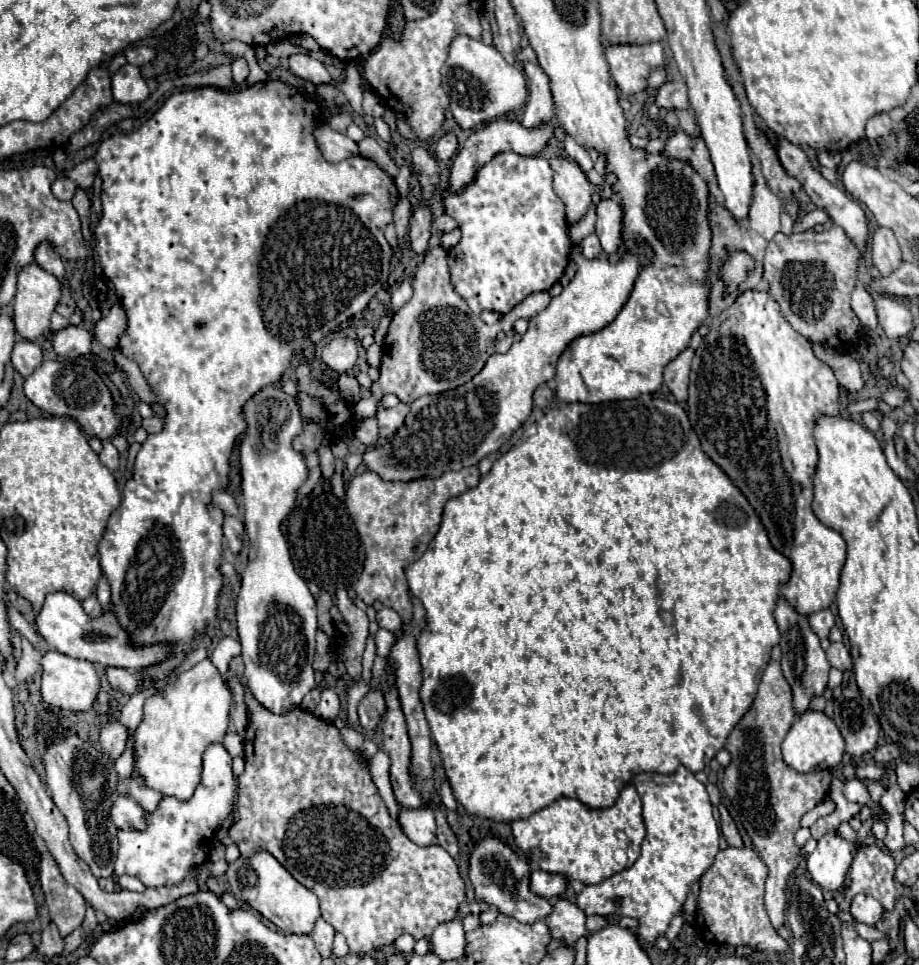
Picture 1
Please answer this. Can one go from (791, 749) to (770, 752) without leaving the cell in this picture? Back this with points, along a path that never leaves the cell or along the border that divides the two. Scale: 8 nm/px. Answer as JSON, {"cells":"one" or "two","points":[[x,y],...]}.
{"cells":"two","points":[[797,716],[781,744],[784,763],[798,773],[806,774],[826,769],[830,770]]}

